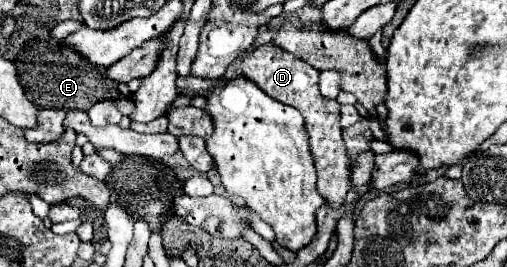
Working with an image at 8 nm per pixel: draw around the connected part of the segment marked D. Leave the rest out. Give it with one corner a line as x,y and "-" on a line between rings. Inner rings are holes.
263,44
255,50
247,52
241,60
243,76
251,82
255,82
265,94
271,98
289,104
297,108
305,118
305,132
309,136
311,144
311,156
317,168
317,188
319,194
327,200
329,206
337,208
343,204
345,194
351,186
349,180
349,158
345,152
345,144
341,138
341,104
337,100
325,98
319,92
319,70
311,68
311,64
291,56
283,48
277,48
275,44

